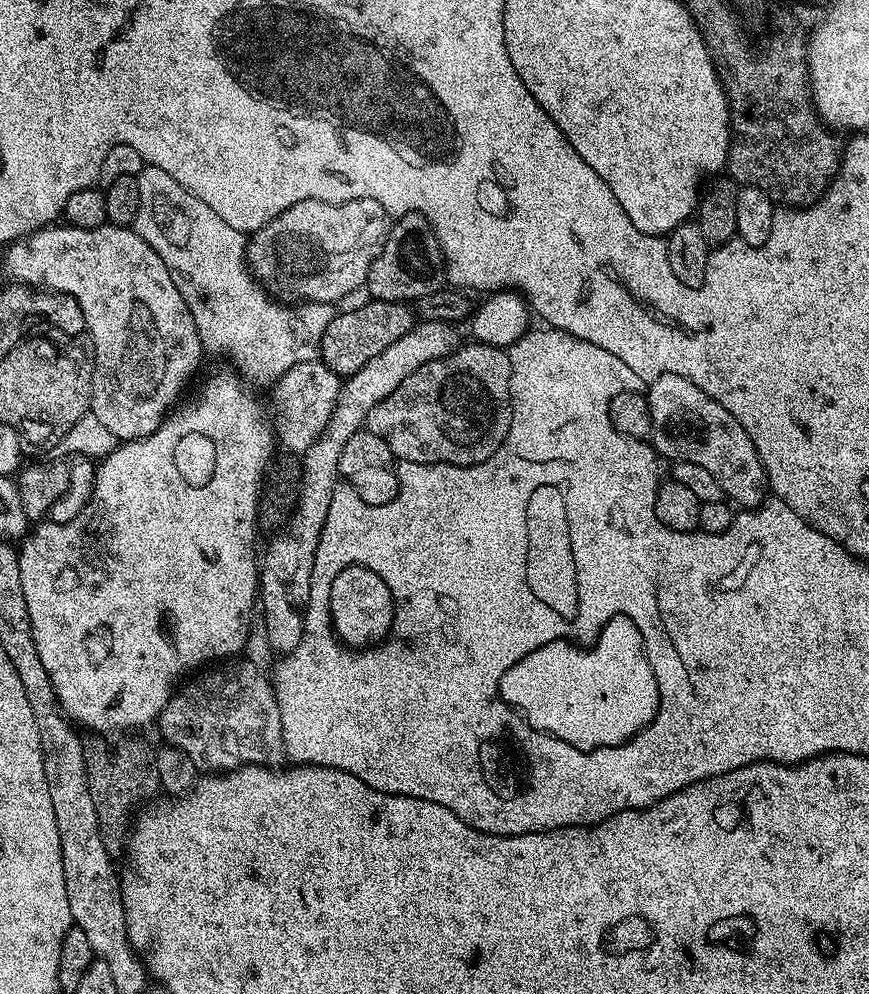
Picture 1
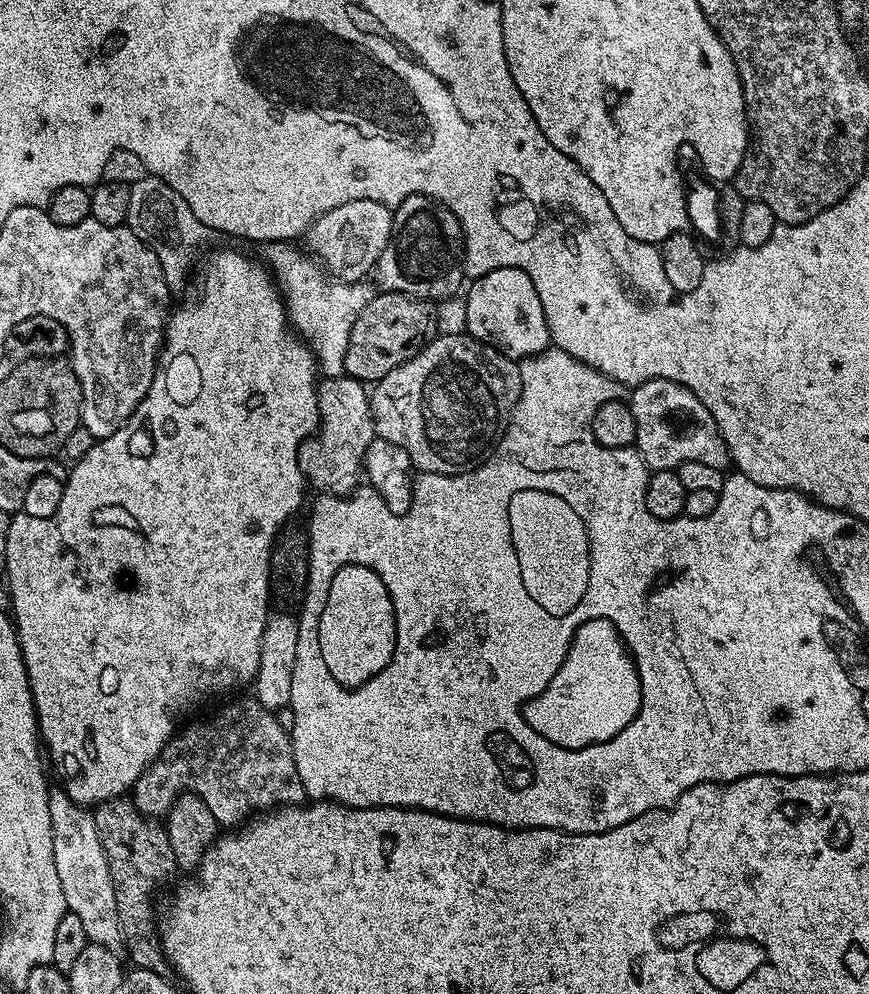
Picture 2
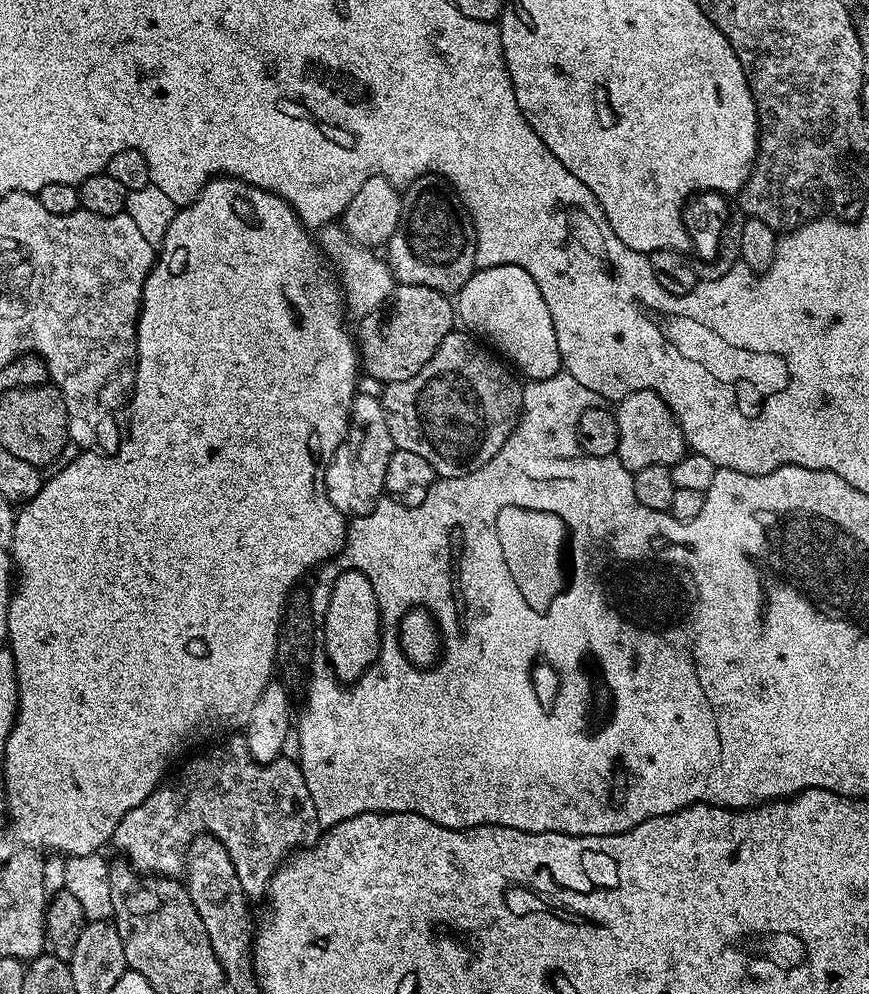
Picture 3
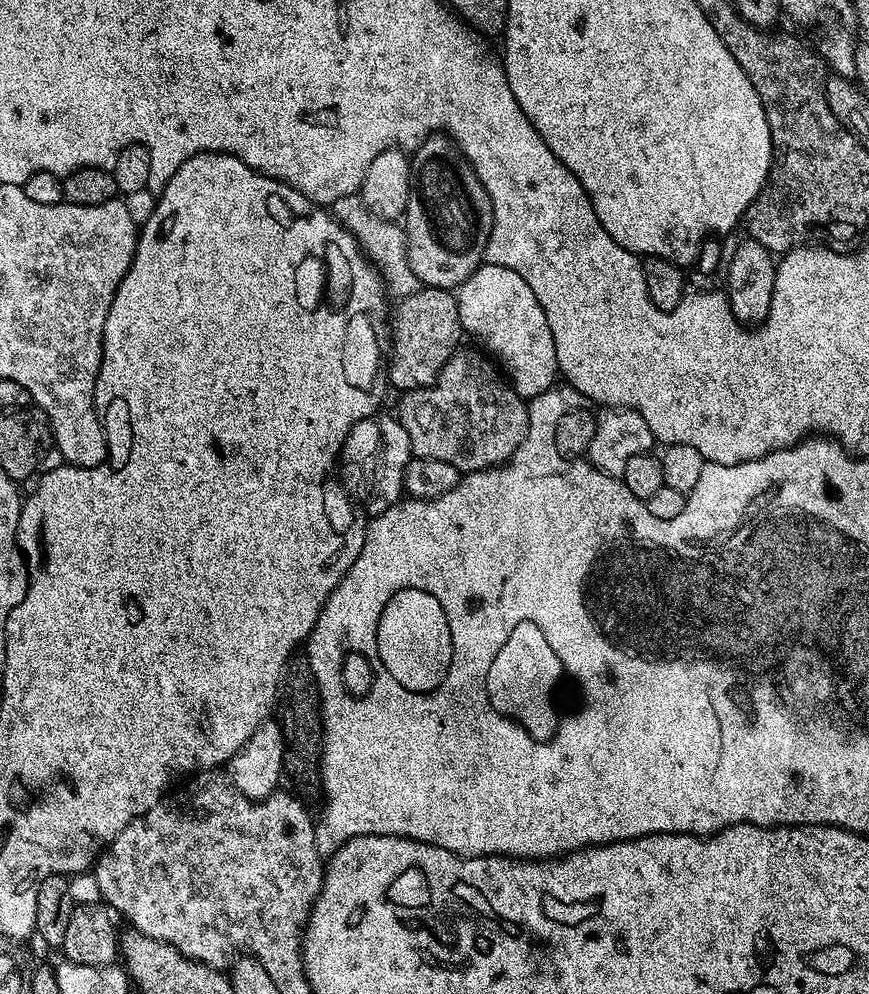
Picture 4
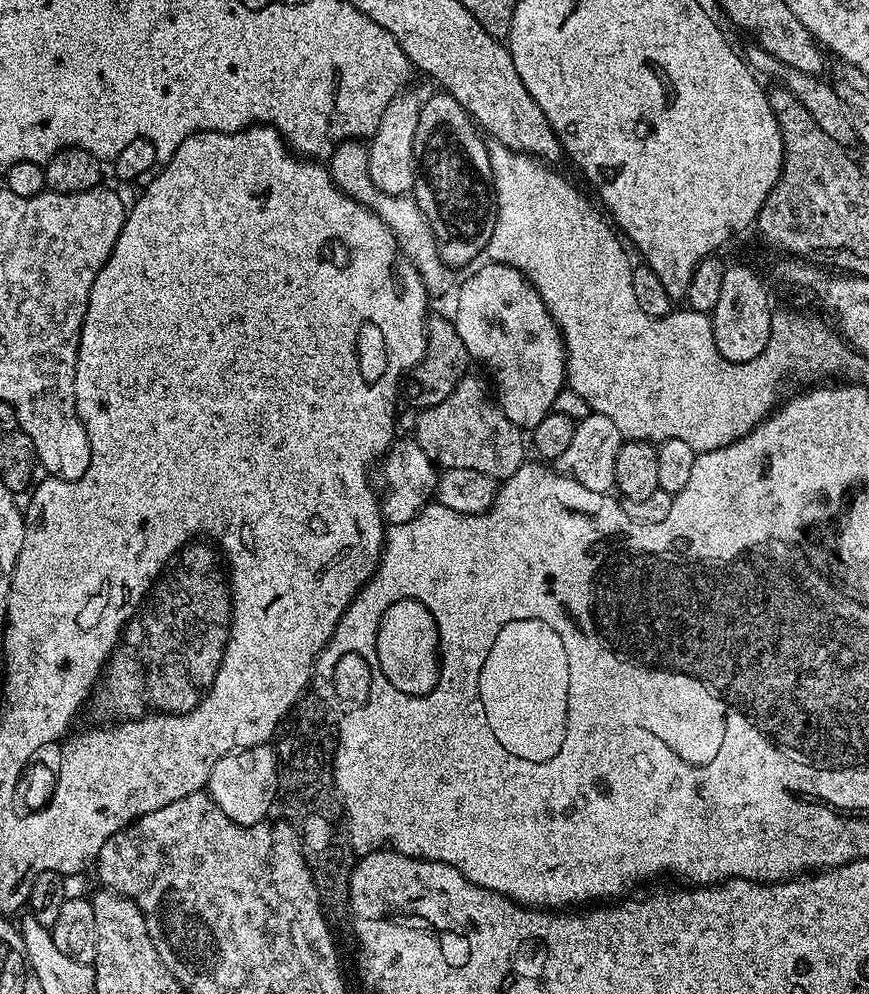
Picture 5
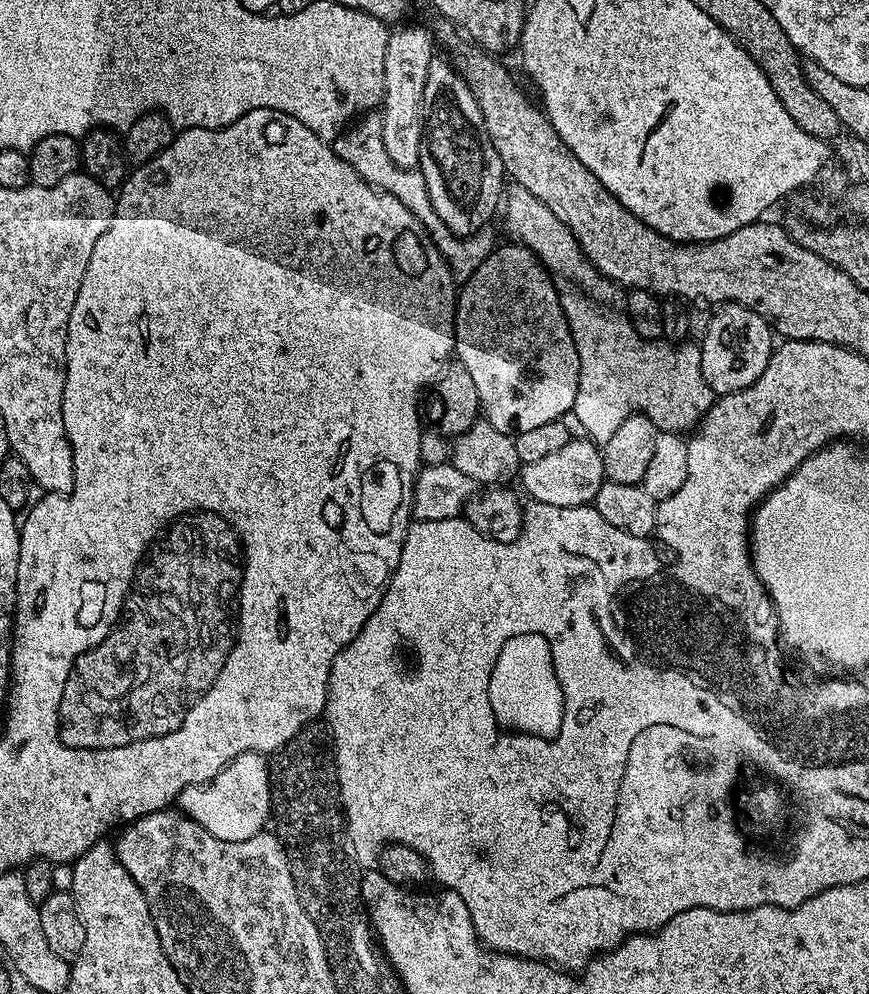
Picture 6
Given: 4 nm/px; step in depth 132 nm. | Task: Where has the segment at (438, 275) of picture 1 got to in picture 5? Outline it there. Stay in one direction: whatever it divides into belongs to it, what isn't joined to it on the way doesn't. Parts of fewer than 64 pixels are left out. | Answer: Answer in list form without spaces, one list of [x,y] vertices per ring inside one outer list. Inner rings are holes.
[[[440,90],[437,93],[437,96],[432,96],[429,100],[427,97],[421,103],[418,130],[414,130],[414,154],[418,165],[414,198],[434,230],[440,256],[453,269],[460,270],[463,264],[482,256],[488,247],[496,225],[496,197],[492,191],[488,144],[481,129],[472,115],[449,92]]]

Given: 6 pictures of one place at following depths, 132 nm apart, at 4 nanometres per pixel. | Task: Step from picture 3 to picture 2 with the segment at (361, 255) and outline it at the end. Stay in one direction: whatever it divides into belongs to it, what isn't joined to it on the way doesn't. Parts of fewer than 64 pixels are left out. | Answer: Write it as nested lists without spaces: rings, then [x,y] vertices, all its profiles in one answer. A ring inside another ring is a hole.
[[[268,242],[263,245],[263,263],[272,278],[276,282],[280,295],[284,298],[284,311],[288,313],[288,323],[298,333],[301,340],[312,349],[319,371],[324,372],[329,381],[339,381],[345,375],[344,363],[346,362],[346,346],[350,346],[350,330],[354,330],[354,322],[358,322],[358,314],[366,310],[371,302],[374,292],[367,288],[364,282],[349,282],[341,280],[329,274],[324,265],[309,254],[303,247],[295,248],[297,245],[292,242]]]

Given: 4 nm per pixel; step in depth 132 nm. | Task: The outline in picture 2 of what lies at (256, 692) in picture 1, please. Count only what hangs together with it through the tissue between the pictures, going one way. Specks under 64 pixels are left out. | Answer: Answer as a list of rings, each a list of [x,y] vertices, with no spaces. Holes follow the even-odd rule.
[[[252,698],[241,712],[228,712],[217,720],[192,724],[185,732],[177,731],[154,763],[140,775],[130,793],[131,799],[144,815],[164,818],[182,793],[193,792],[202,798],[202,802],[206,802],[206,806],[210,806],[210,814],[214,814],[220,826],[239,826],[265,810],[305,803],[302,778],[298,778],[298,766],[294,766],[291,735],[285,725],[283,728],[276,721],[276,716],[275,711],[262,707],[259,701]]]

